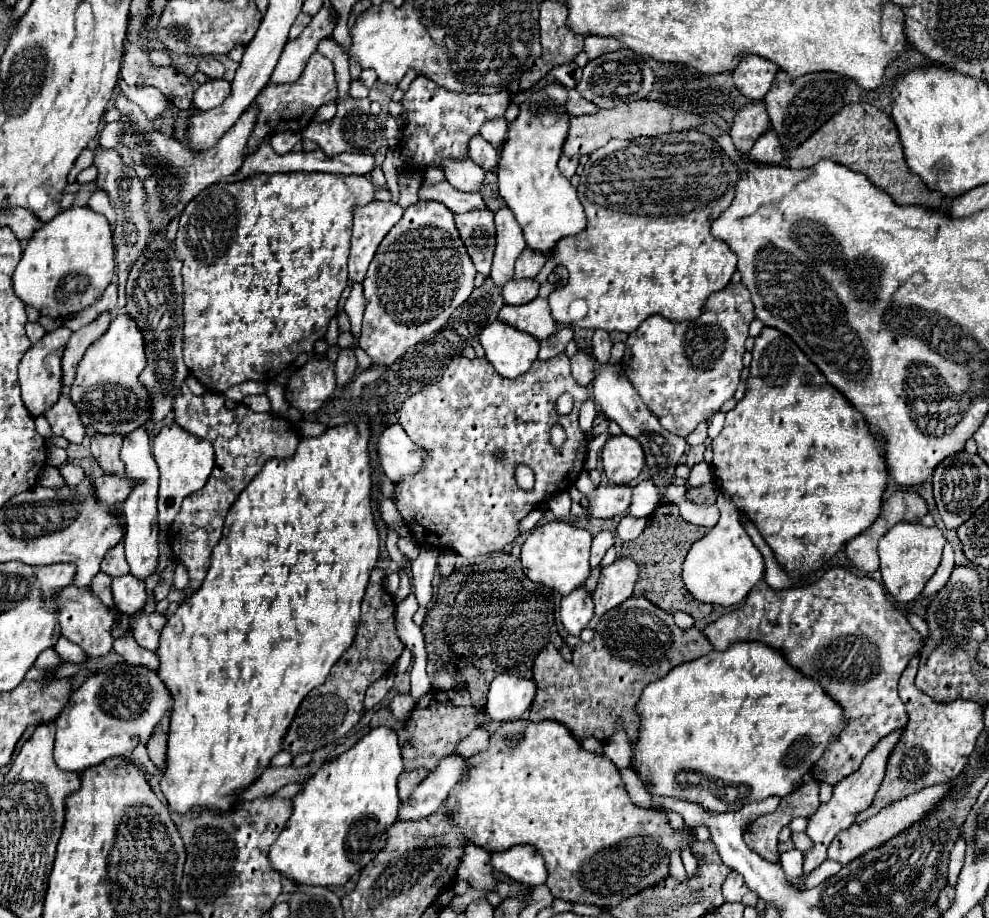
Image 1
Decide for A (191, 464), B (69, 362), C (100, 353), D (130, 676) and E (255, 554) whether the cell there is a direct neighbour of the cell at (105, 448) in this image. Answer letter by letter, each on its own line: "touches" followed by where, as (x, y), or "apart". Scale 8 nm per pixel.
A: apart
B: apart
C: touches (108, 434)
D: apart
E: apart

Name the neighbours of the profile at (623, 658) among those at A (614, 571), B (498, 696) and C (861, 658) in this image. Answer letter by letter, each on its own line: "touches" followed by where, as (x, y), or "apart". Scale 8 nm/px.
A: touches (615, 607)
B: touches (535, 693)
C: touches (707, 637)

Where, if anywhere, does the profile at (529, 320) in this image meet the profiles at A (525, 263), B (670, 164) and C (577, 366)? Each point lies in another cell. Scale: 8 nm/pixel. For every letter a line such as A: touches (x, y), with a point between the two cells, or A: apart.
A: apart
B: touches (551, 313)
C: apart

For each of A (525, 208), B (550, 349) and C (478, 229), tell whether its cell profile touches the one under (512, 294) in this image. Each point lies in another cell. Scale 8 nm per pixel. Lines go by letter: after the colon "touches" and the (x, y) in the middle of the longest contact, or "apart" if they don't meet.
A: apart
B: apart
C: apart

